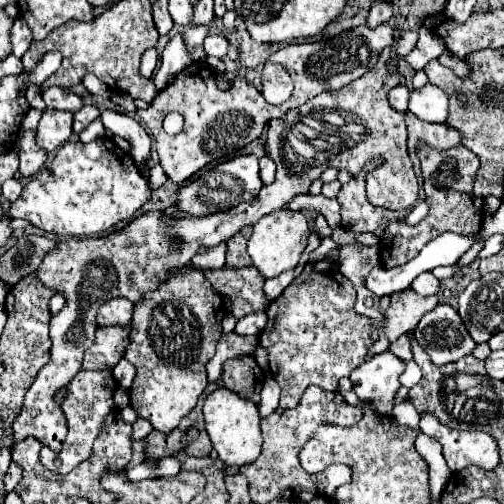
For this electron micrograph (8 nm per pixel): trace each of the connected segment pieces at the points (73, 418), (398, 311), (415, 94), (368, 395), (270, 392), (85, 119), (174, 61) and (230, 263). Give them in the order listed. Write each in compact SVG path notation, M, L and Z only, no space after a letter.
M79 371L77 373L77 379L69 383L69 395L63 399L63 413L69 423L69 435L59 453L55 453L49 447L42 447L40 460L45 468L53 473L69 473L73 467L77 467L81 461L85 461L91 455L91 443L95 441L95 435L99 433L101 421L113 409L115 389L117 385L113 381L111 371Z
M411 289L399 291L399 295L391 295L391 305L385 311L385 335L389 343L397 341L403 333L413 331L419 319L437 303L437 295L423 297Z
M431 83L411 91L409 95L409 111L427 123L445 123L447 109L449 97Z
M383 351L367 359L359 369L351 371L353 393L379 417L391 415L395 397L399 391L399 375L405 371L405 363L391 351Z
M267 377L263 391L261 391L261 401L259 401L259 415L267 417L271 415L277 407L279 407L279 385L275 383L275 379Z
M85 105L81 111L75 113L75 121L73 121L73 131L75 133L81 133L93 119L97 119L100 116L100 111L97 111L97 107L93 105Z
M175 35L175 37L167 43L167 47L165 47L163 53L161 53L161 61L163 61L163 65L161 65L161 69L157 71L157 75L153 77L153 83L155 83L159 89L165 87L165 79L167 79L169 75L177 75L179 71L183 71L183 69L191 63L189 53L187 53L187 47L185 47L181 35Z
M243 227L243 231L239 231L231 239L227 239L227 267L239 269L239 267L247 267L251 263L251 257L247 255L247 241L249 241L251 233L253 233L251 227Z

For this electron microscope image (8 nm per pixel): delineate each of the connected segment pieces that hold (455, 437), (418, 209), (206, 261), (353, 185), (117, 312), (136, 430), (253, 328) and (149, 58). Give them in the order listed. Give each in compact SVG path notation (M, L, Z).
M421 413L421 431L441 443L443 457L453 473L469 465L483 469L495 469L499 465L497 443L483 431L457 431L445 427L429 413Z
M422 202L415 206L412 209L412 212L410 212L405 217L405 219L400 220L400 222L405 223L409 226L415 226L426 217L426 215L428 214L428 210L429 208L426 202Z
M219 243L213 249L207 249L203 255L195 255L191 259L191 263L195 267L203 267L203 269L219 269L225 265L225 243Z
M374 158L355 175L347 185L341 187L337 201L341 203L341 227L351 233L373 233L377 239L383 237L387 223L403 218L404 211L389 211L383 207L373 207L366 196L366 174L384 163L383 158Z
M111 299L105 301L97 311L97 325L123 325L131 321L131 307L129 299Z
M137 419L133 423L133 441L139 441L139 439L145 439L149 433L151 433L151 425L147 425L143 419Z
M257 311L257 313L241 317L237 321L233 333L237 333L237 335L259 335L259 331L263 331L265 325L267 325L265 311Z
M149 49L147 53L143 53L143 59L141 59L141 75L151 77L155 65L157 65L157 51Z

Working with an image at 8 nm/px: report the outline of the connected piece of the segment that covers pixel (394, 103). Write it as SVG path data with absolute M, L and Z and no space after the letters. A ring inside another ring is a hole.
M399 85L399 87L393 87L389 91L389 105L399 111L399 113L405 113L407 111L407 95L409 95L409 89Z

